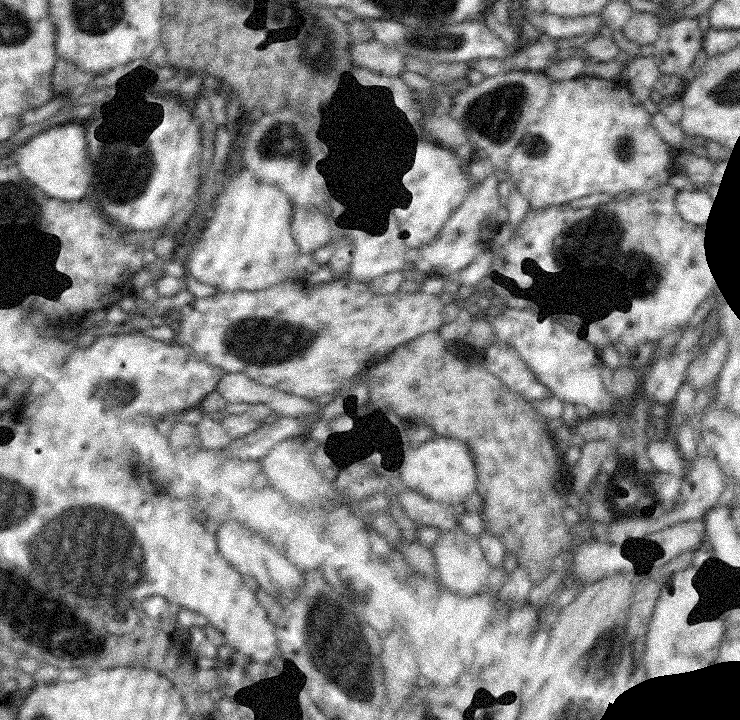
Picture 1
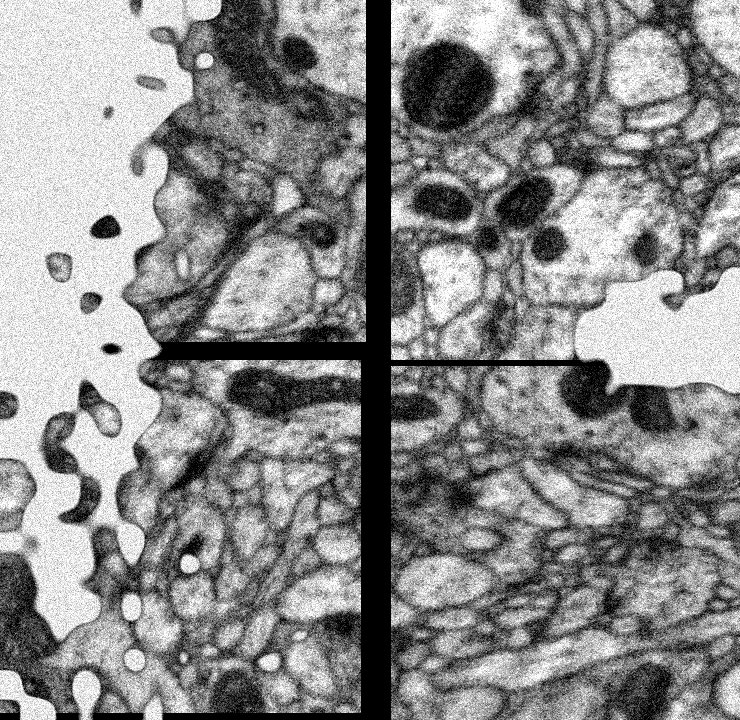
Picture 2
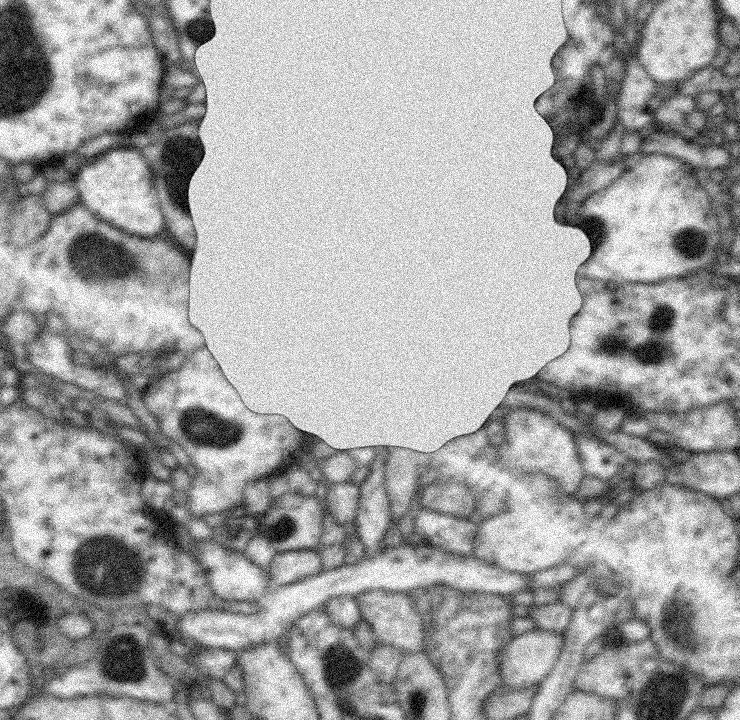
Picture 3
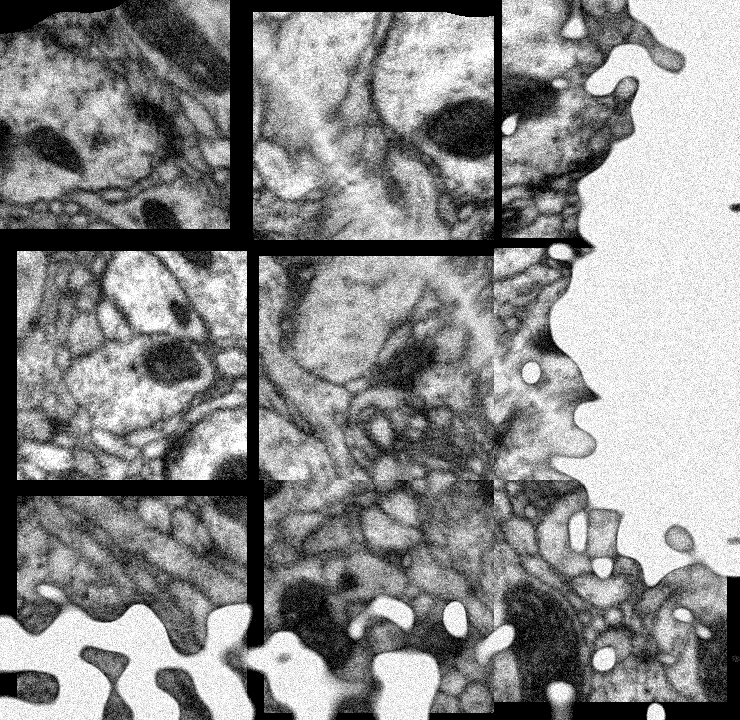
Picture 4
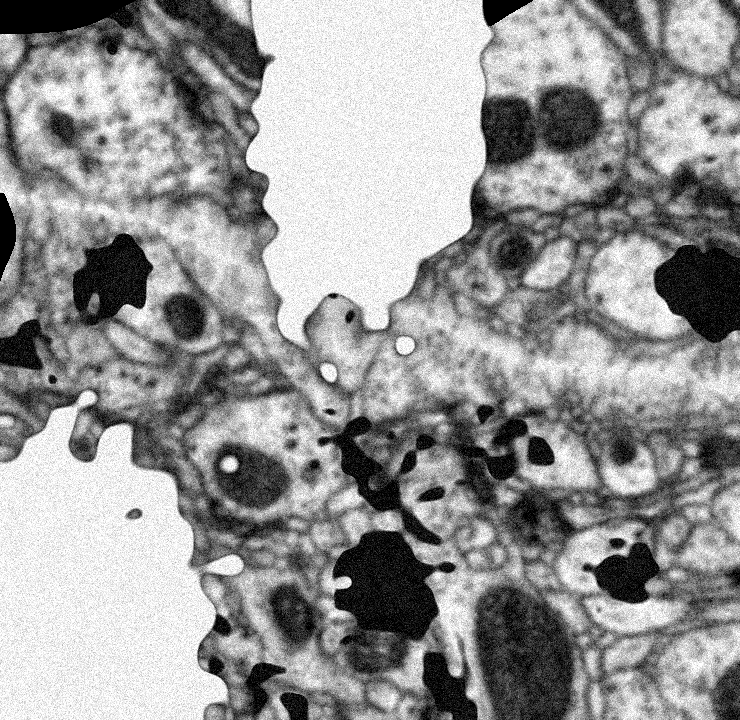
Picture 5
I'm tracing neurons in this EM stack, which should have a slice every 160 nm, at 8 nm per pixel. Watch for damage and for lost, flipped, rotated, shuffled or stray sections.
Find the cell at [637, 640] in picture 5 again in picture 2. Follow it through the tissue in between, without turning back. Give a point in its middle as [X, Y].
[460, 714]

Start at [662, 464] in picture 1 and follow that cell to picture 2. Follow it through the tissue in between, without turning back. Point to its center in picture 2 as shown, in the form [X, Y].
[734, 577]

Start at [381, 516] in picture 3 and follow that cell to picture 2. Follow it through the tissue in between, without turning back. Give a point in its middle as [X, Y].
[285, 483]

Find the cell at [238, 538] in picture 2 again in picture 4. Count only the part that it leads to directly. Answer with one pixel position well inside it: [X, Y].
[381, 530]

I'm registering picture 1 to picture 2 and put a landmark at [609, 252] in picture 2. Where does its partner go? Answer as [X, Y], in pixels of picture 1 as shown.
[588, 154]

